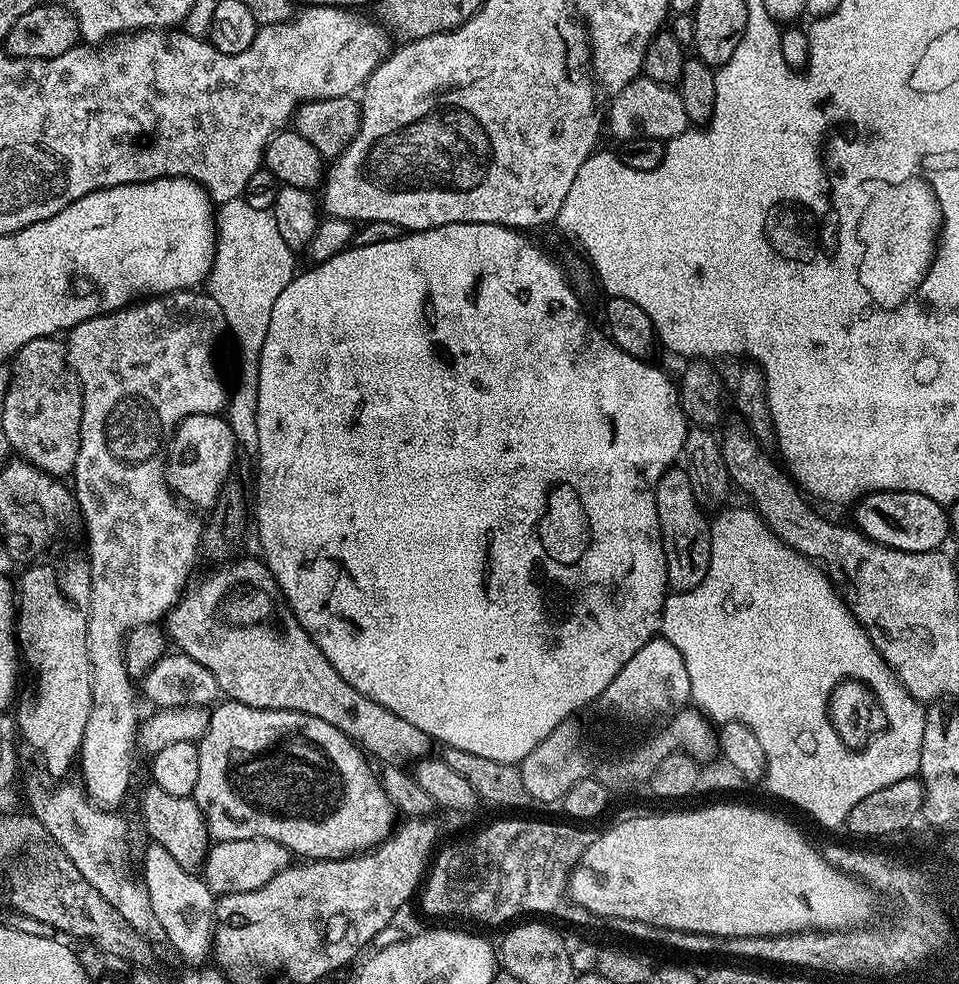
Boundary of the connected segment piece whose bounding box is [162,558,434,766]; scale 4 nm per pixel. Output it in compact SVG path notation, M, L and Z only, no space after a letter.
M263 559L236 560L225 568L216 568L213 572L206 573L194 584L181 595L180 600L164 617L162 627L169 641L173 645L177 644L180 647L177 649L183 655L194 658L198 666L206 666L206 670L214 674L217 689L227 699L255 708L290 710L322 718L322 722L330 722L330 726L338 729L369 757L377 756L384 760L380 762L388 766L404 766L407 765L407 760L423 760L431 753L428 751L434 748L434 741L422 734L418 726L406 722L406 718L398 718L394 710L386 710L386 706L378 706L374 698L366 698L366 694L354 690L354 686L350 686L346 678L342 678L342 674L334 670L334 666L330 666L326 654L318 650L310 634L306 634L306 630L284 601L284 595L280 593L276 579L270 574Z

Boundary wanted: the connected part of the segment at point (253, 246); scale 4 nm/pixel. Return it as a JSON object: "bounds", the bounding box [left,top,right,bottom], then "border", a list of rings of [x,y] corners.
{"bounds":[206,197,296,456],"border":[[[243,197],[232,199],[217,207],[215,257],[206,281],[206,291],[218,303],[222,310],[224,325],[230,336],[234,336],[238,357],[234,360],[234,374],[230,376],[229,400],[226,408],[226,419],[235,436],[237,447],[249,456],[256,455],[258,446],[257,404],[258,404],[258,370],[260,369],[261,346],[266,340],[270,326],[271,311],[282,290],[289,285],[296,275],[294,269],[294,250],[286,245],[279,235],[271,209],[253,209]]]}

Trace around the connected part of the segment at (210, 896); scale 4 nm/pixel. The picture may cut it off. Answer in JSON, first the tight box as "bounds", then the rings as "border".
{"bounds":[142,843,214,965],"border":[[[149,843],[147,847],[142,879],[150,894],[150,906],[154,906],[154,918],[158,918],[170,948],[186,963],[203,965],[213,955],[214,894],[199,875],[178,866],[160,844]]]}

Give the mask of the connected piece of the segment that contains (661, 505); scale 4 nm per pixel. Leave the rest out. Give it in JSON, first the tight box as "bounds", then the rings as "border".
{"bounds":[654,466,710,592],"border":[[[673,466],[668,471],[659,473],[654,487],[658,522],[668,567],[668,586],[672,592],[686,592],[694,586],[698,586],[702,582],[702,578],[706,578],[706,570],[710,566],[710,558],[704,558],[704,556],[710,556],[710,554],[704,554],[704,550],[710,550],[710,544],[702,542],[700,552],[698,552],[700,558],[688,558],[688,512],[690,512],[690,526],[696,526],[698,516],[704,516],[702,524],[710,524],[710,520],[703,507],[694,510],[694,502],[697,498],[694,487],[690,484],[690,478],[687,477],[683,467]]]}

